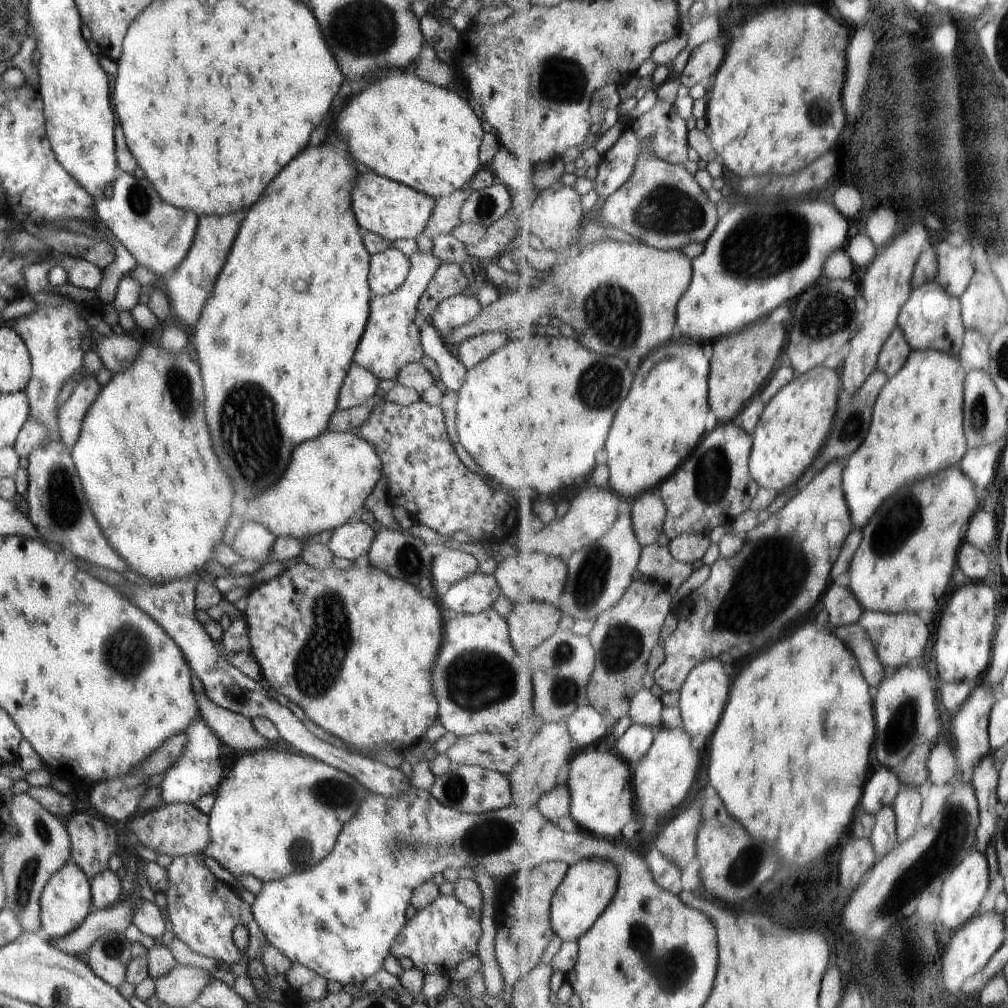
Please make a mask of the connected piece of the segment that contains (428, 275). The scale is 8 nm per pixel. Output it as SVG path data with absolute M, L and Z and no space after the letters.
M417 250L410 257L410 272L406 282L386 296L373 296L370 300L369 319L360 338L358 348L352 356L353 364L370 370L379 381L396 381L400 369L408 363L417 363L425 355L422 350L420 329L414 323L417 312L417 304L425 293L428 284L432 280L440 260L432 251L420 252Z

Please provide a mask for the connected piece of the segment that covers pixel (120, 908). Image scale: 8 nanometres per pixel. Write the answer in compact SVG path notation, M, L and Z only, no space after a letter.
M127 897L104 910L92 908L76 930L68 936L52 938L50 944L66 954L83 957L99 936L111 932L124 933L132 924L132 908L134 904Z

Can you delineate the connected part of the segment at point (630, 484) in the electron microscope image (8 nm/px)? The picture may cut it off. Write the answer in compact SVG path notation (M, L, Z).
M670 342L642 362L634 390L622 410L618 410L608 442L611 483L618 494L638 496L654 490L670 478L702 442L710 414L708 374L710 360L700 346Z

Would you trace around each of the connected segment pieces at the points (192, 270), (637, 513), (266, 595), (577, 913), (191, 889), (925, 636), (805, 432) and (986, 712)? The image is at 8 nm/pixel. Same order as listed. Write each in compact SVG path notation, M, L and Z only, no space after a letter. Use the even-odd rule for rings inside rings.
M246 210L226 214L226 216L199 216L198 228L194 234L194 242L186 254L186 258L178 264L172 273L162 279L166 286L166 296L170 299L172 315L180 325L196 326L200 320L200 312L204 302L208 300L214 280L218 278L226 256L232 248L232 242L240 230L240 224L246 216Z
M659 491L654 494L644 494L642 498L635 499L630 507L633 513L634 530L644 548L658 543L660 534L665 533L668 518L668 508L662 494Z
M297 560L292 562L286 570L271 580L259 583L251 590L248 597L246 611L242 613L248 625L249 641L252 658L258 662L262 676L280 694L284 694L292 704L299 706L316 726L322 728L332 736L341 739L346 745L354 747L359 753L368 750L380 750L383 747L405 752L413 747L418 740L426 737L426 730L438 722L438 704L432 692L432 670L434 660L438 656L442 644L442 612L440 606L432 598L422 596L414 586L404 580L396 580L386 572L374 568L367 562L352 566L350 570L341 570L329 565L324 570L308 566L305 562Z
M591 858L571 866L563 886L556 892L552 909L552 922L558 942L580 941L586 933L589 933L614 902L618 888L620 888L620 868L614 860Z
M190 854L173 858L172 863L166 868L167 889L164 891L166 897L166 914L172 923L172 933L181 940L190 950L214 958L224 964L240 964L241 962L252 962L262 960L264 949L270 942L260 930L260 926L252 914L251 906L240 898L237 891L230 885L218 879L204 864L203 854ZM241 942L246 944L244 951L240 947Z
M865 611L860 624L868 630L874 646L877 646L878 656L889 673L895 672L903 666L908 666L912 660L924 656L926 648L930 644L930 636L932 636L928 622L924 622L924 618L914 612L912 614L908 614L908 612L884 614L884 612Z
M818 366L792 384L788 384L768 404L758 425L750 457L750 468L758 484L786 492L796 484L802 484L819 463L826 448L828 436L838 412L838 400L842 390L842 376L837 370Z
M986 682L982 683L975 691L973 691L970 700L964 705L964 708L956 714L956 730L955 745L959 760L959 769L961 770L960 783L962 786L972 782L973 776L976 774L976 768L980 766L980 762L992 752L990 723L991 714L996 706L996 702L1000 701L1003 694L1003 682L998 686L992 686Z

